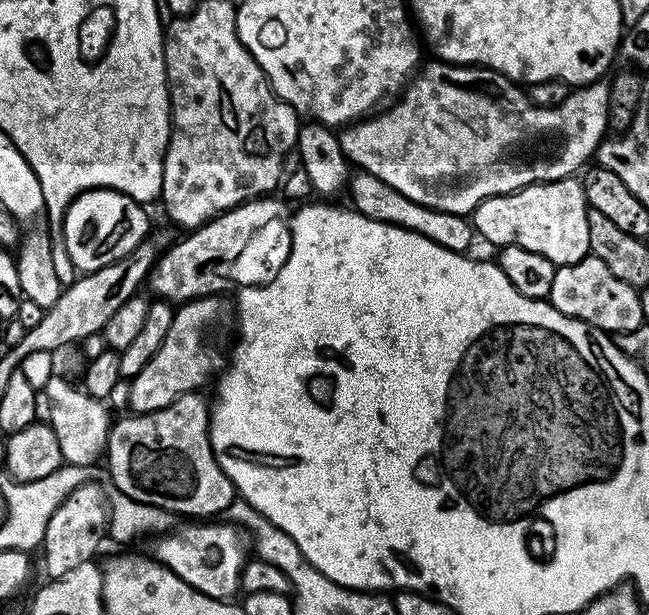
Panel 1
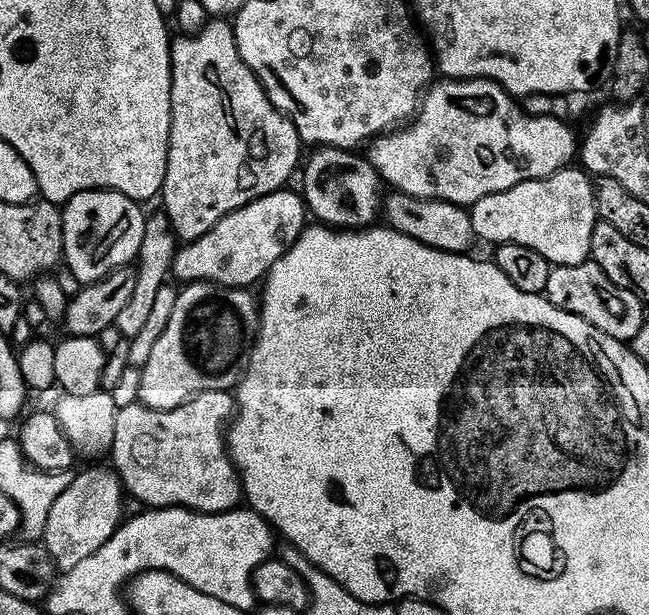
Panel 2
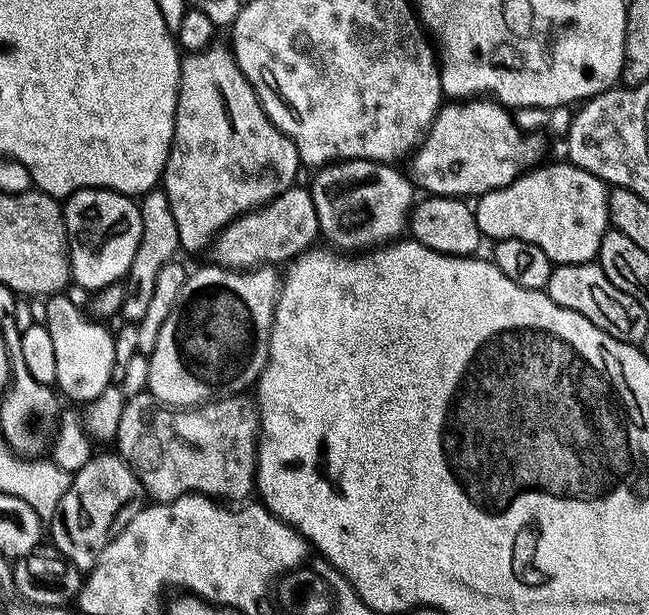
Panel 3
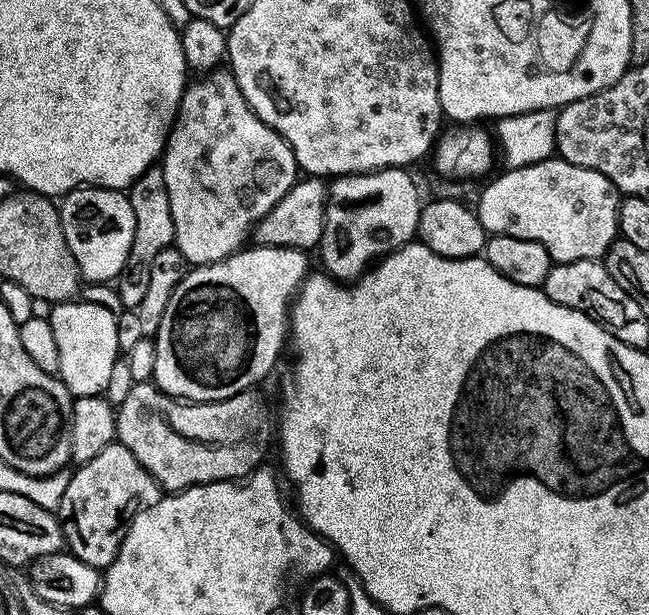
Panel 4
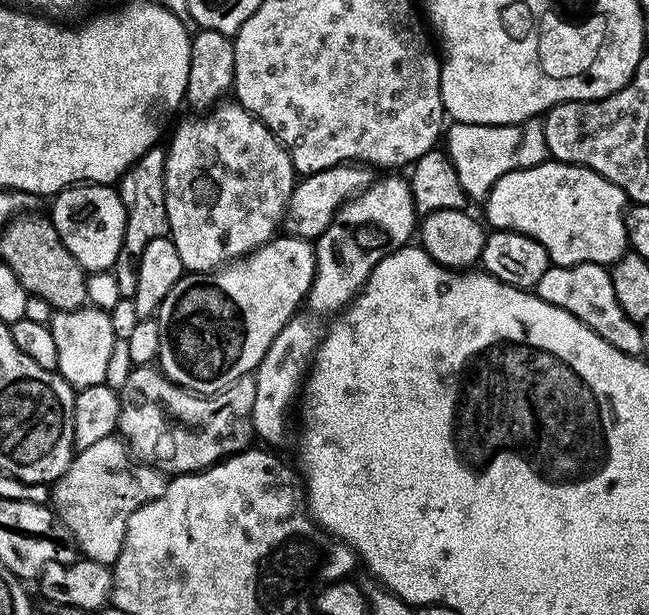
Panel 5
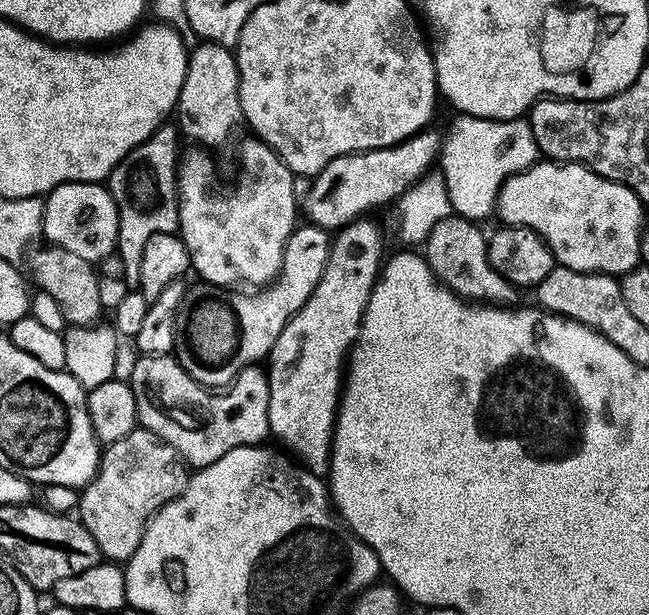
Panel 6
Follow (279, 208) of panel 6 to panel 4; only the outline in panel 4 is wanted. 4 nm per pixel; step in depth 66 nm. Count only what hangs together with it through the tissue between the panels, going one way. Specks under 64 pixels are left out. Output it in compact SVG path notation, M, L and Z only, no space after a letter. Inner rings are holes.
M220 71L196 78L200 80L193 79L185 87L176 122L162 153L162 171L174 222L174 247L192 266L213 264L218 258L237 251L245 243L244 235L255 229L298 179L294 150L269 124L256 117L231 71Z

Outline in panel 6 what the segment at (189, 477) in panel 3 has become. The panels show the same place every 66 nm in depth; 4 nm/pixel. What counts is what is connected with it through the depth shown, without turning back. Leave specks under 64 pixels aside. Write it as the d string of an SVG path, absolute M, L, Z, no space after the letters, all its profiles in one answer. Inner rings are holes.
M148 363L152 364L146 365L145 368L144 365L136 367L130 379L132 393L136 399L137 425L144 428L150 435L157 436L163 444L169 444L179 454L185 465L193 469L205 468L218 462L222 454L230 454L230 450L247 444L260 446L267 441L264 439L269 439L267 407L270 401L270 388L268 373L263 367L256 366L245 371L242 378L233 380L223 390L209 390L203 384L194 382L194 378L190 378L190 374L183 372L175 363Z

